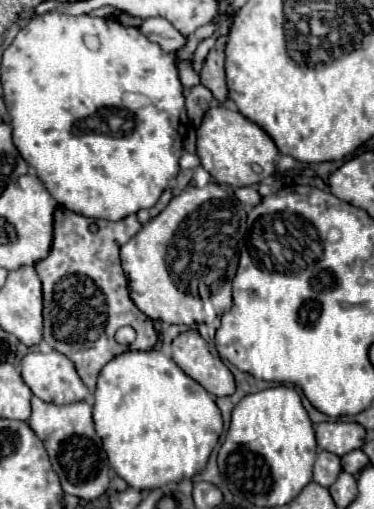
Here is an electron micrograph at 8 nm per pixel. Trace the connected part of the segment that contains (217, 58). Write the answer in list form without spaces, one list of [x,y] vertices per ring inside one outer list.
[[[220,38],[216,46],[208,52],[208,58],[200,70],[202,84],[212,90],[218,102],[226,102],[228,96],[226,76],[224,76],[224,46],[226,46],[226,38]]]

